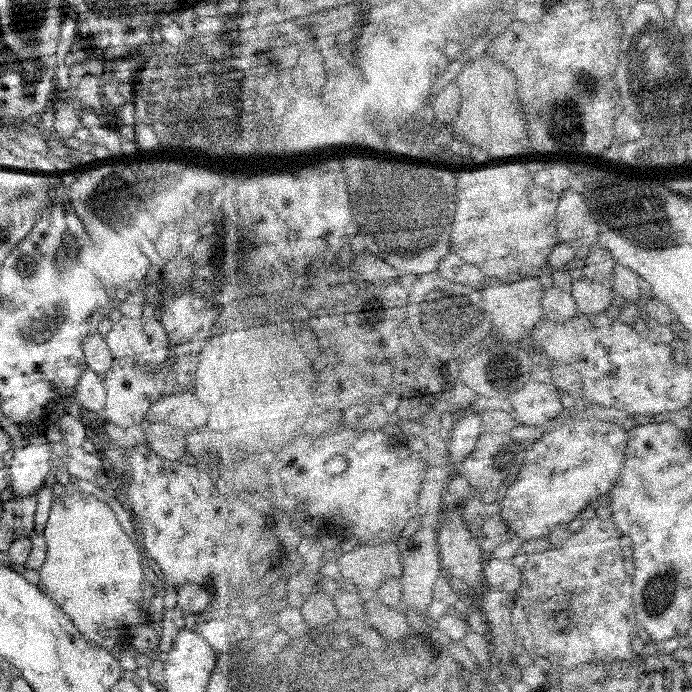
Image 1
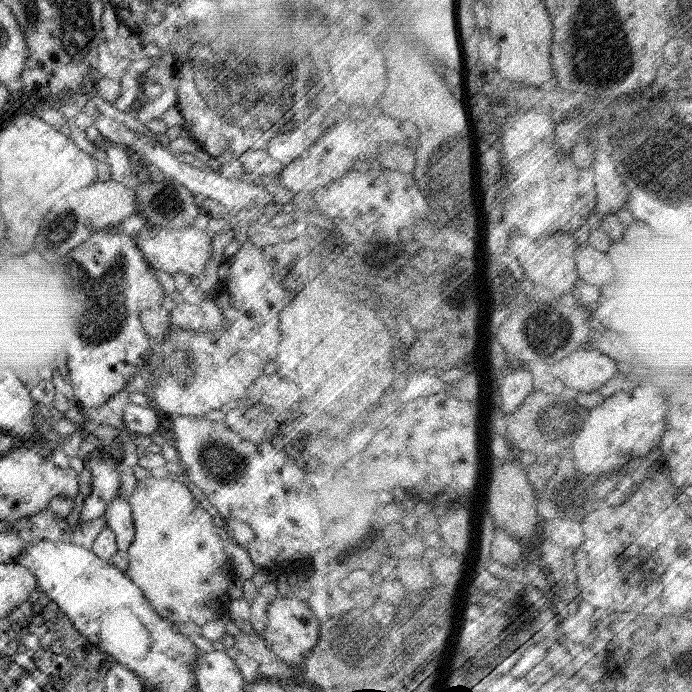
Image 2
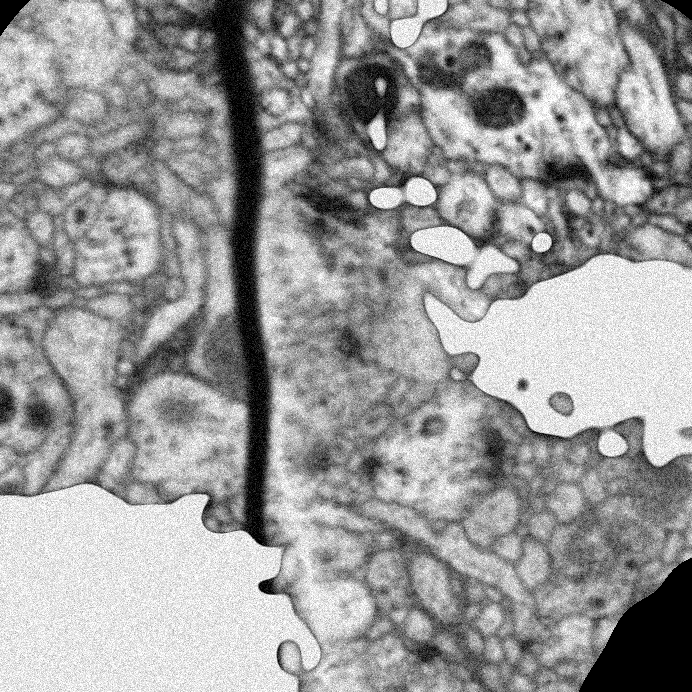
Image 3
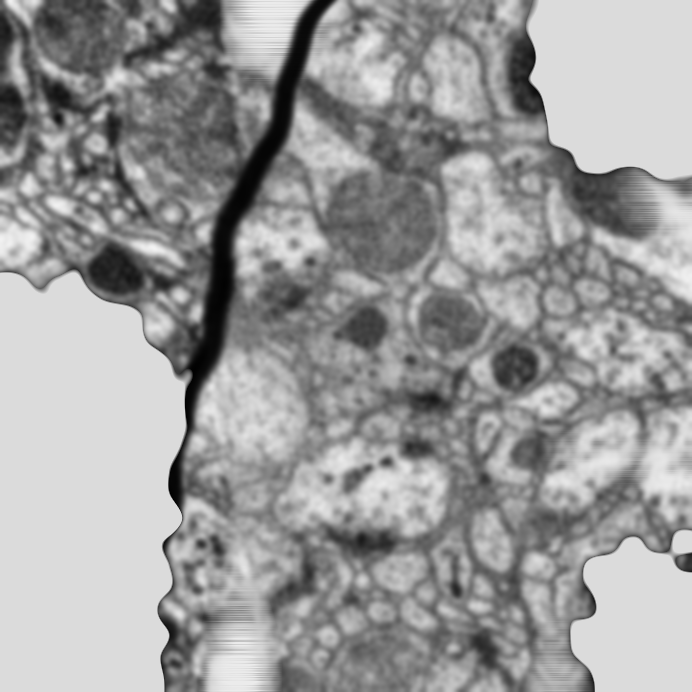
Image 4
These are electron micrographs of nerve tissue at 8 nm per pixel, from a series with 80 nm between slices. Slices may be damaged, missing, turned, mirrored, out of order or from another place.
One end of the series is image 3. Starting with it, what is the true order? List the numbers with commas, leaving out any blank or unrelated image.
3, 1, 4, 2

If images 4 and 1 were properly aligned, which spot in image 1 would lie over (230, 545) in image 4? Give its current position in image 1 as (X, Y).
(214, 517)

